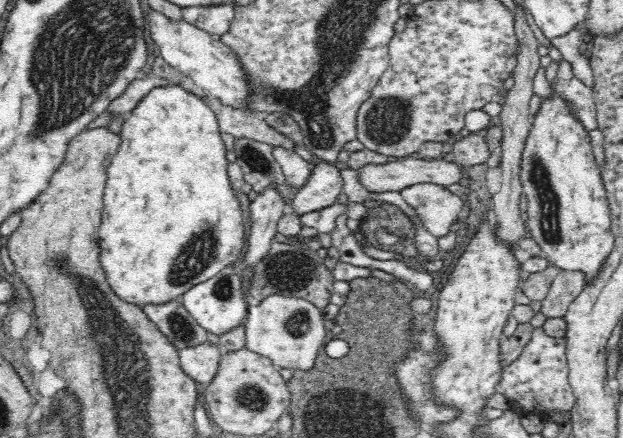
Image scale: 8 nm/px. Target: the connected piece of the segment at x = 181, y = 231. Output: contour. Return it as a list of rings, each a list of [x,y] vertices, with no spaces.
[[[189,83],[184,87],[179,84],[167,84],[151,89],[131,111],[131,116],[124,121],[120,130],[121,142],[119,150],[111,159],[111,164],[107,167],[107,182],[105,188],[105,210],[103,210],[103,224],[99,230],[99,246],[101,246],[101,266],[107,272],[107,281],[111,289],[133,305],[143,308],[145,305],[162,305],[179,299],[187,290],[205,282],[208,278],[215,276],[220,270],[231,264],[237,265],[240,262],[241,250],[243,250],[243,216],[239,207],[239,200],[233,194],[233,187],[228,175],[227,150],[221,138],[220,125],[213,109],[206,102],[197,97],[197,90]]]

